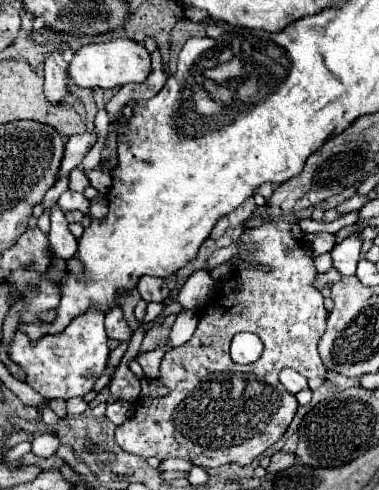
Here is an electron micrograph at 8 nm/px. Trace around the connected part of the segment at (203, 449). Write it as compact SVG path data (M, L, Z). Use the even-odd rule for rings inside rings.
M275 220L261 228L245 230L239 238L239 244L249 242L255 242L259 248L257 252L241 254L243 262L251 262L251 268L243 266L237 270L239 282L243 286L241 292L217 296L213 304L201 312L199 326L193 338L163 356L159 380L169 388L169 394L165 398L141 398L137 402L133 418L117 426L115 442L123 450L141 458L189 458L189 462L201 468L219 468L231 462L237 462L241 466L251 464L259 454L263 454L285 434L297 412L297 400L279 382L279 372L285 366L291 366L307 378L317 376L325 380L327 368L323 366L323 360L317 352L317 342L327 326L327 310L323 308L321 292L313 286L313 280L317 278L313 260L307 256L303 242L291 236L291 222L285 220ZM263 264L271 266L273 270L263 272L259 268ZM237 332L253 332L263 340L265 350L257 362L243 366L231 360L229 344Z

